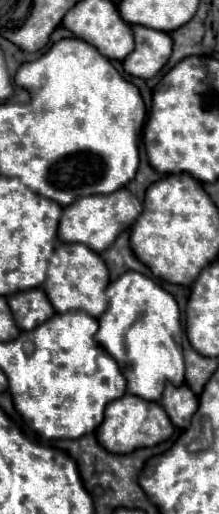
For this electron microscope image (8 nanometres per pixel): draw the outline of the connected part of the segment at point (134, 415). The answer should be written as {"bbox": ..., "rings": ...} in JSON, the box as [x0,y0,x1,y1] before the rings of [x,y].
{"bbox":[96,393,174,455],"rings":[[[126,393],[124,397],[112,401],[106,407],[104,421],[96,429],[96,439],[106,451],[126,455],[126,453],[132,453],[134,449],[154,447],[154,445],[166,441],[172,433],[174,433],[174,425],[168,421],[168,415],[164,413],[164,409],[158,403],[144,401],[144,399],[136,397],[136,395]]]}

